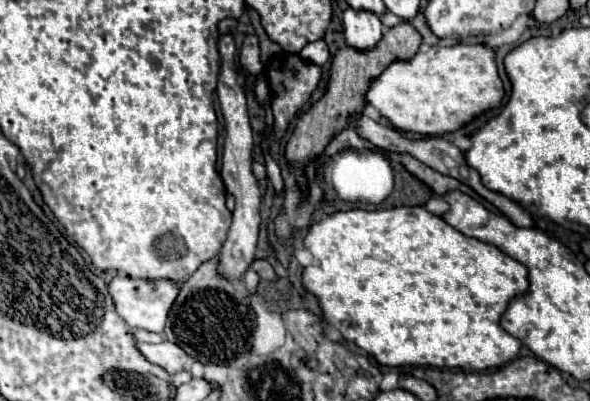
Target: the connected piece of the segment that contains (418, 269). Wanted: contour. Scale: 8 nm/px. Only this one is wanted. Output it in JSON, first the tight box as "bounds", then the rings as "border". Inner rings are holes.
{"bounds":[302,206,528,372],"border":[[[400,206],[400,208],[390,208],[390,210],[348,210],[348,212],[334,212],[326,216],[320,222],[314,222],[308,228],[308,234],[304,238],[304,246],[310,250],[314,262],[304,268],[302,272],[302,286],[308,294],[312,294],[318,300],[318,306],[322,310],[322,316],[328,324],[340,330],[342,338],[348,342],[354,342],[360,350],[366,354],[372,354],[376,362],[384,366],[436,366],[436,368],[462,368],[468,372],[480,372],[486,368],[496,368],[506,364],[508,360],[516,358],[520,350],[520,340],[510,336],[500,328],[500,316],[504,314],[504,308],[508,308],[508,302],[516,298],[518,294],[524,294],[528,290],[528,270],[512,260],[508,254],[498,250],[494,244],[480,242],[476,238],[468,238],[444,220],[440,216],[430,214],[422,206]],[[344,320],[352,320],[354,326],[344,326]]]}

